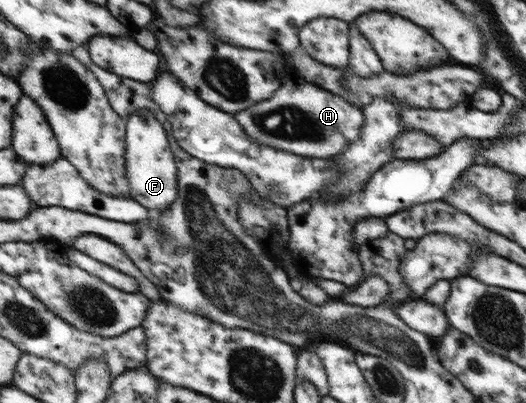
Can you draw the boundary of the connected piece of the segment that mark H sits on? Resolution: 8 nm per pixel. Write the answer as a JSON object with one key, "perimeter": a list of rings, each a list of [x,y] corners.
{"perimeter":[[[296,73],[273,97],[237,112],[235,118],[243,126],[245,134],[265,146],[279,146],[279,150],[322,159],[345,151],[349,143],[360,135],[365,122],[362,109],[331,91],[307,82]]]}

